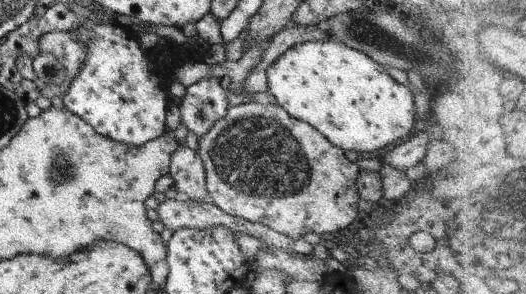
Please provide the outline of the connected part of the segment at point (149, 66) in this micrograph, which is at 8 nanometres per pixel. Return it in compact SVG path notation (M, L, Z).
M78 16L73 28L75 28L73 36L83 46L85 57L79 66L79 72L74 73L68 89L62 96L63 106L72 114L79 116L86 124L89 124L95 133L107 136L113 141L130 145L131 148L144 144L162 134L166 130L164 114L171 104L171 96L168 93L169 81L167 79L163 82L163 79L168 78L171 71L175 70L177 66L180 67L188 61L202 61L208 48L202 52L199 49L188 50L165 46L168 57L162 57L158 60L154 52L145 53L136 42L136 37L132 36L132 33L128 34L128 31L122 29L120 24L114 22L95 23L90 18Z

